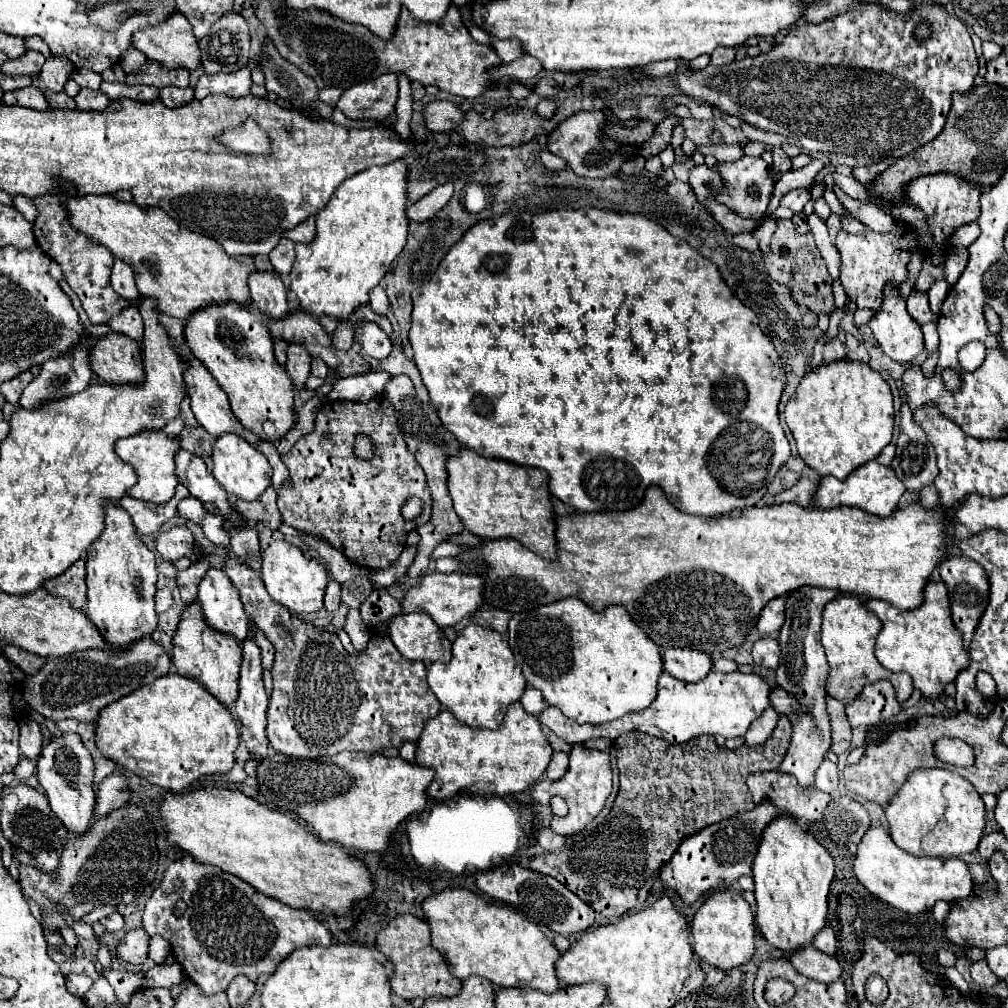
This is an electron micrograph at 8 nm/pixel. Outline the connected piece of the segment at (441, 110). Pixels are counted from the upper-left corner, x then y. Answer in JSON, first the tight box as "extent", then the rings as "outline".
{"extent":[422,100,464,132],"outline":[[[432,100],[422,110],[422,118],[428,130],[448,132],[462,122],[464,112],[450,100]]]}

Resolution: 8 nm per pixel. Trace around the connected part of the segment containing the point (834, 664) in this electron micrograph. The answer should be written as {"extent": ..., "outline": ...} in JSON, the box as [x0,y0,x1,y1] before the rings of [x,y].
{"extent":[822,594,912,704],"outline":[[[838,594],[834,600],[830,600],[822,614],[822,644],[826,648],[830,674],[826,680],[826,692],[848,704],[852,702],[866,684],[872,684],[880,678],[888,678],[896,690],[896,700],[902,704],[912,694],[912,678],[908,674],[894,674],[888,672],[874,656],[874,642],[882,628],[880,618],[866,608],[862,598],[850,596],[850,594]]]}

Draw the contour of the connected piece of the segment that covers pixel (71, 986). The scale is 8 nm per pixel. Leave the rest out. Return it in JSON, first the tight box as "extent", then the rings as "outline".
{"extent":[66,974,94,998],"outline":[[[68,974],[68,976],[66,976],[66,986],[68,986],[68,990],[70,990],[74,996],[80,996],[80,998],[92,988],[92,984],[94,984],[94,980],[92,980],[90,976],[86,976],[86,974]]]}

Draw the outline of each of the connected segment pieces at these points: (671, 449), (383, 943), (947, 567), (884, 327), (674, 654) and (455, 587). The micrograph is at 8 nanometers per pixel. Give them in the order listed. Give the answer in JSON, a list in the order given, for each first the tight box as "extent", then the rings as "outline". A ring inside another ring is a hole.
[{"extent":[410,207,790,516],"outline":[[[586,207],[578,210],[573,209],[558,209],[554,212],[544,212],[538,216],[532,214],[508,214],[508,216],[498,216],[494,220],[484,220],[480,224],[474,224],[458,244],[454,244],[454,248],[450,248],[450,252],[444,256],[444,260],[440,262],[440,268],[434,272],[434,278],[424,284],[422,288],[418,288],[412,296],[414,300],[414,310],[412,310],[412,328],[410,328],[410,344],[414,348],[414,362],[422,374],[422,382],[430,392],[430,398],[438,410],[438,416],[442,420],[442,424],[460,440],[462,446],[468,446],[470,450],[474,450],[480,456],[486,458],[498,458],[498,460],[508,460],[520,466],[534,466],[534,468],[542,468],[550,474],[550,492],[560,498],[564,504],[574,506],[580,512],[606,512],[606,510],[630,510],[632,506],[636,508],[640,504],[640,500],[644,498],[646,486],[658,484],[668,500],[682,512],[686,514],[698,514],[698,516],[720,516],[720,514],[728,514],[736,508],[750,508],[756,506],[762,496],[766,494],[766,486],[774,480],[776,472],[780,470],[780,466],[786,464],[786,460],[790,458],[790,444],[786,440],[786,434],[780,426],[778,420],[778,402],[782,396],[782,390],[786,386],[786,372],[782,368],[780,356],[774,348],[774,344],[770,342],[770,338],[760,330],[760,326],[756,324],[756,314],[752,310],[748,310],[744,304],[740,304],[740,300],[736,300],[736,296],[732,294],[732,290],[724,284],[724,278],[720,276],[716,264],[712,264],[710,260],[706,260],[704,256],[700,256],[686,240],[672,236],[662,224],[648,220],[642,214],[620,214],[620,212],[608,212],[608,210]],[[688,260],[696,260],[696,268],[690,270],[688,268]]]},{"extent":[376,914,462,1002],"outline":[[[400,914],[394,920],[388,922],[388,926],[384,930],[380,930],[378,938],[376,938],[376,946],[380,948],[380,952],[384,952],[392,962],[394,962],[394,974],[390,978],[390,986],[394,990],[394,994],[402,996],[404,1000],[412,1002],[416,998],[452,998],[460,992],[462,988],[462,980],[454,978],[448,970],[448,964],[444,960],[444,956],[432,948],[430,944],[430,926],[426,920],[420,920],[412,914]]]},{"extent":[938,556,988,644],"outline":[[[950,556],[946,562],[940,564],[938,570],[944,584],[948,586],[948,596],[952,602],[952,620],[956,628],[962,632],[964,644],[970,644],[980,616],[988,606],[988,576],[982,566],[978,566],[974,560],[966,560],[966,556]]]},{"extent":[870,286,922,364],"outline":[[[888,286],[884,290],[882,308],[870,322],[878,348],[900,364],[910,364],[922,350],[922,330],[920,324],[912,320],[906,310],[906,300],[898,296],[898,288]]]},{"extent":[664,648,712,682],"outline":[[[668,648],[664,652],[664,670],[684,682],[700,682],[712,670],[712,658],[692,648]]]},{"extent":[402,572,484,628],"outline":[[[432,572],[422,578],[418,586],[414,586],[402,600],[402,612],[426,612],[440,628],[458,624],[464,616],[476,612],[484,604],[482,596],[482,576],[466,574],[466,572]]]}]

